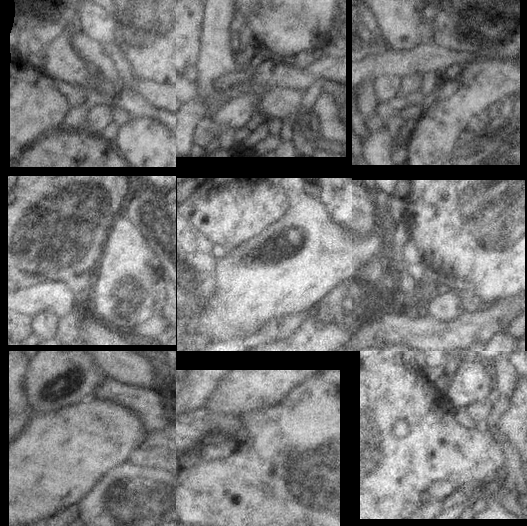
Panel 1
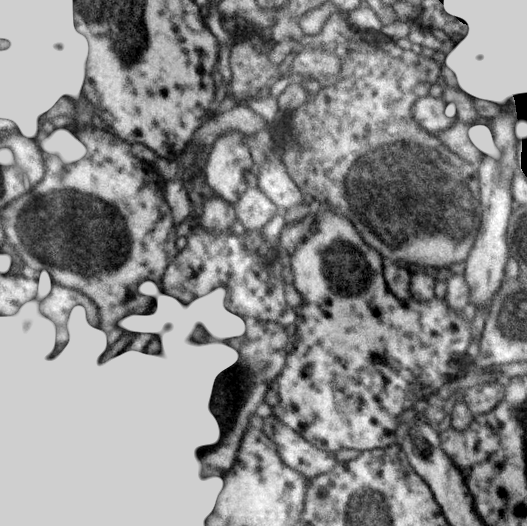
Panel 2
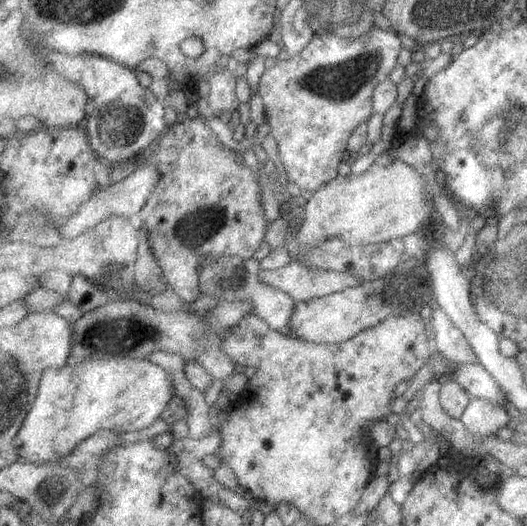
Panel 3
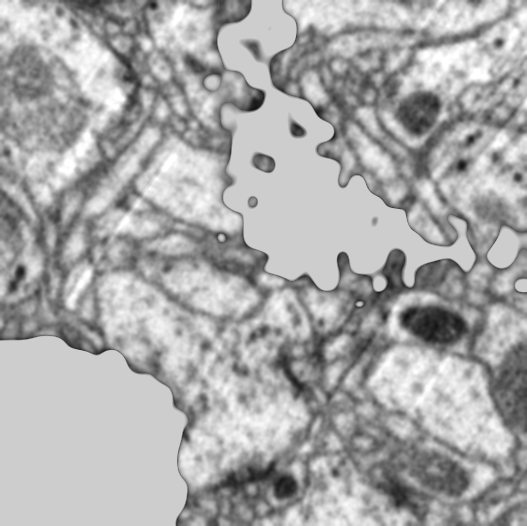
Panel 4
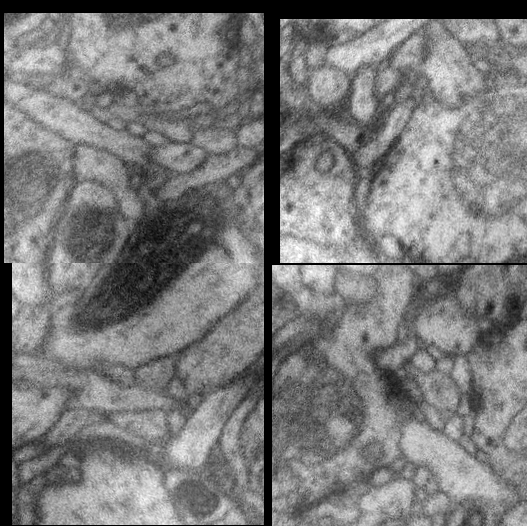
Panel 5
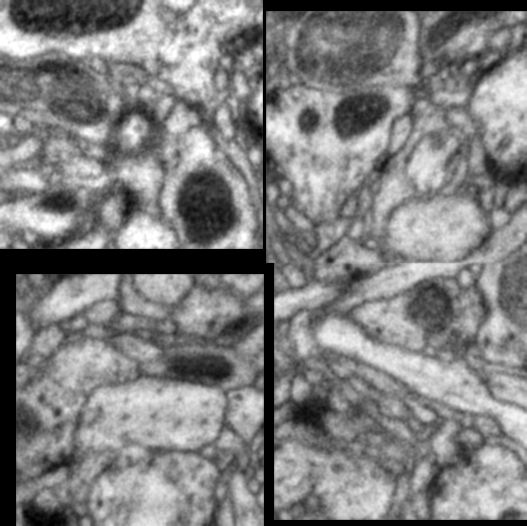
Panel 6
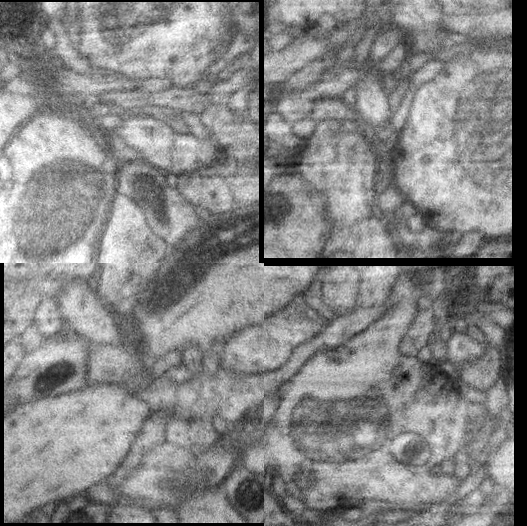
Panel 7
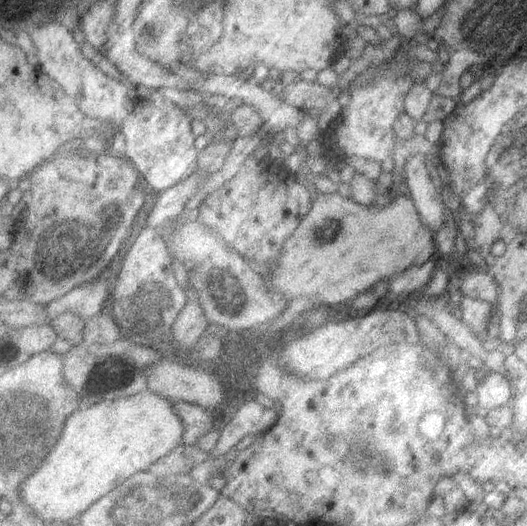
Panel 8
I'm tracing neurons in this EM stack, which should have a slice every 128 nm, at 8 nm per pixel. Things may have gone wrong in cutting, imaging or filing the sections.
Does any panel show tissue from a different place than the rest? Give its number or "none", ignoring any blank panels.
2

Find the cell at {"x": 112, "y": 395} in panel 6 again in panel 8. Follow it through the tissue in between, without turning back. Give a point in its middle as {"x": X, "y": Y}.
{"x": 101, "y": 447}

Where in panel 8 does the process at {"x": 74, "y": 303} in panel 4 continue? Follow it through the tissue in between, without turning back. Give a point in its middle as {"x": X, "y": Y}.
{"x": 475, "y": 313}

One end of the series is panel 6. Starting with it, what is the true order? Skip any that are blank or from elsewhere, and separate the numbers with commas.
6, 3, 4, 8, 1, 7, 5

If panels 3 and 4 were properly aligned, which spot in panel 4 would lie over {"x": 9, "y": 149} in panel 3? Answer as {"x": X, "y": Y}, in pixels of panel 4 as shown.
{"x": 522, "y": 142}

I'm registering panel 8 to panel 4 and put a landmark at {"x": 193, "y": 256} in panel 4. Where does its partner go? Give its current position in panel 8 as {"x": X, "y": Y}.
{"x": 379, "y": 312}

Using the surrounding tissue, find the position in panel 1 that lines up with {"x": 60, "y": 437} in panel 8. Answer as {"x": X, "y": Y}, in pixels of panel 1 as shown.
{"x": 37, "y": 431}

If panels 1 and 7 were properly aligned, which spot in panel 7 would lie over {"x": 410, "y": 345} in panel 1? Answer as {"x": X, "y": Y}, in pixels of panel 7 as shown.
{"x": 419, "y": 313}

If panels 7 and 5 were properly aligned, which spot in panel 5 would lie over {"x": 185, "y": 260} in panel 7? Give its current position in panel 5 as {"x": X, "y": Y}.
{"x": 151, "y": 258}

